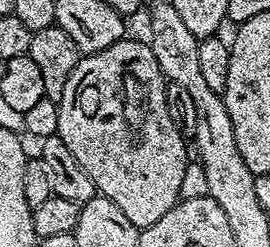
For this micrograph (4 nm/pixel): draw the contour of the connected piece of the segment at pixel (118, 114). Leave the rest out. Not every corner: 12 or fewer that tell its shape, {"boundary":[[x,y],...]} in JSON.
{"boundary":[[145,40],[87,53],[57,137],[139,230],[180,200],[187,138]]}

